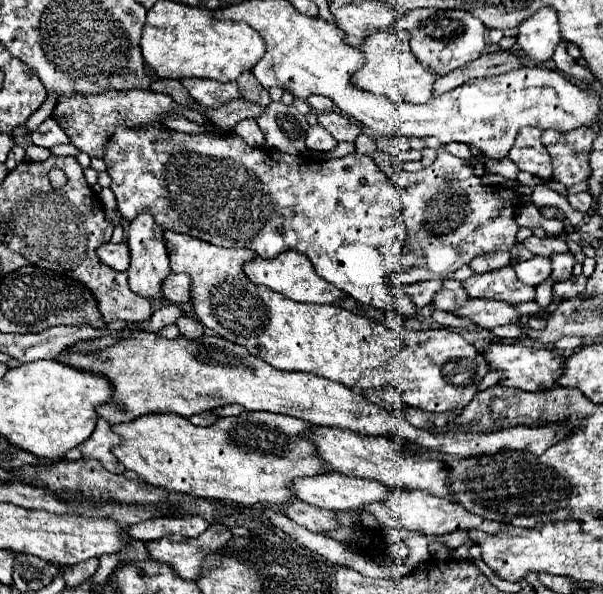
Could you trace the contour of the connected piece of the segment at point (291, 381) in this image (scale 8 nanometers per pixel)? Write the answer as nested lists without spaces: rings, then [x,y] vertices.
[[[136,330],[120,338],[116,344],[96,350],[92,354],[62,352],[56,356],[58,362],[72,366],[82,372],[94,372],[112,382],[114,394],[110,402],[98,406],[98,414],[108,424],[130,422],[144,414],[154,412],[174,412],[184,418],[212,410],[216,406],[240,404],[246,410],[268,410],[286,416],[300,418],[316,426],[334,426],[344,430],[354,430],[366,436],[386,436],[404,434],[412,444],[424,446],[428,450],[472,456],[472,454],[496,454],[502,448],[542,454],[546,448],[554,446],[570,430],[566,426],[542,426],[542,428],[506,428],[488,434],[470,432],[426,432],[394,418],[394,414],[384,408],[364,400],[358,390],[346,388],[338,382],[320,378],[306,372],[282,372],[266,364],[264,360],[246,352],[246,348],[232,344],[220,336],[202,336],[198,340],[188,340],[184,336],[176,340],[162,338],[154,332]]]

